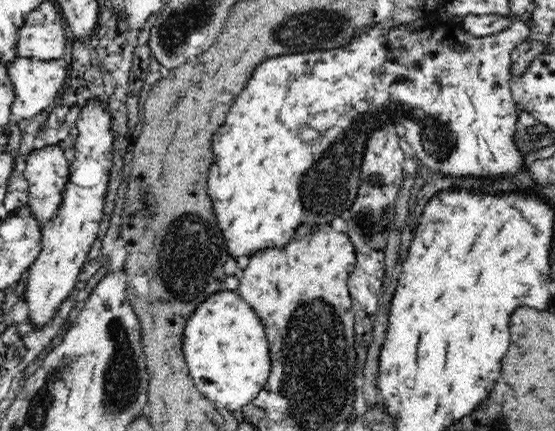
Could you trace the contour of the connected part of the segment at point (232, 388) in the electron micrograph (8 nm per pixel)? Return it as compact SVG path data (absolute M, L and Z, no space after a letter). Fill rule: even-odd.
M226 290L226 292L211 294L206 302L200 303L186 322L182 350L188 362L190 374L196 382L196 388L208 401L218 407L226 408L229 412L250 404L266 384L266 378L270 376L270 346L266 340L264 326L262 322L258 322L258 316L254 314L254 310L237 292Z

